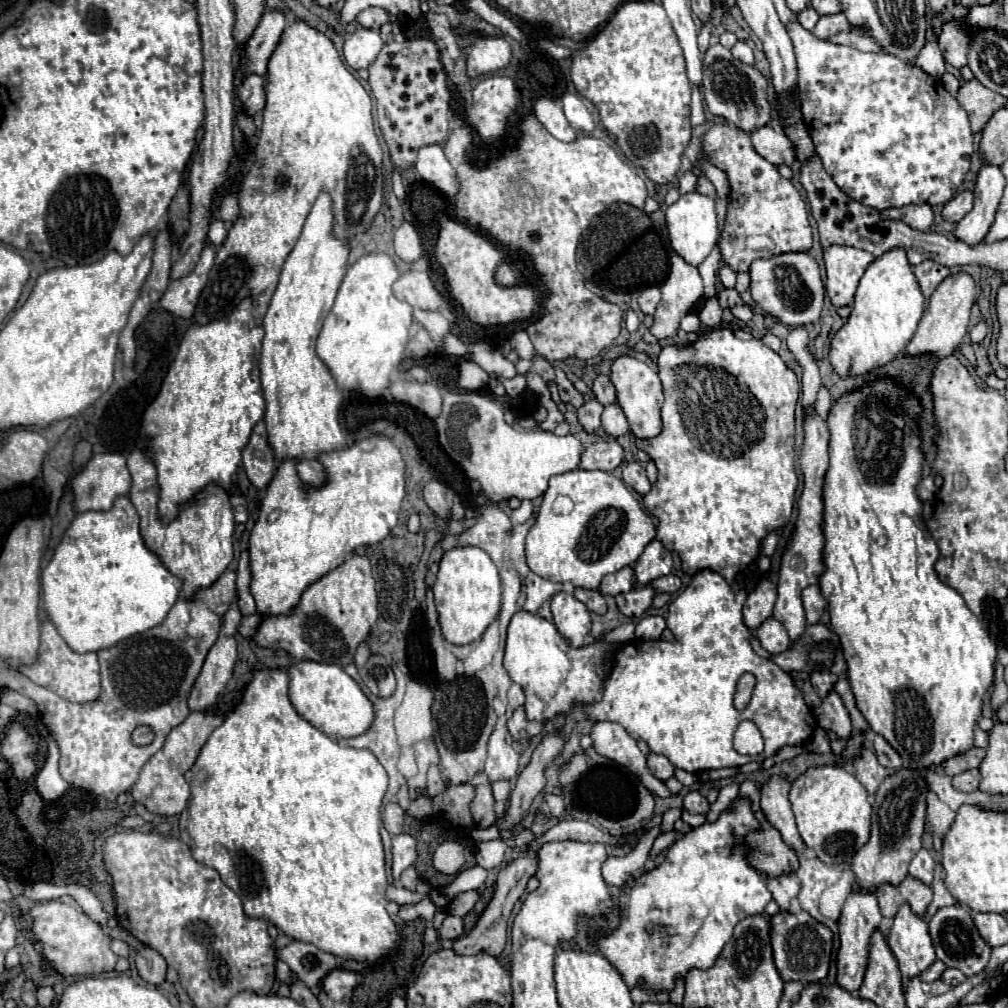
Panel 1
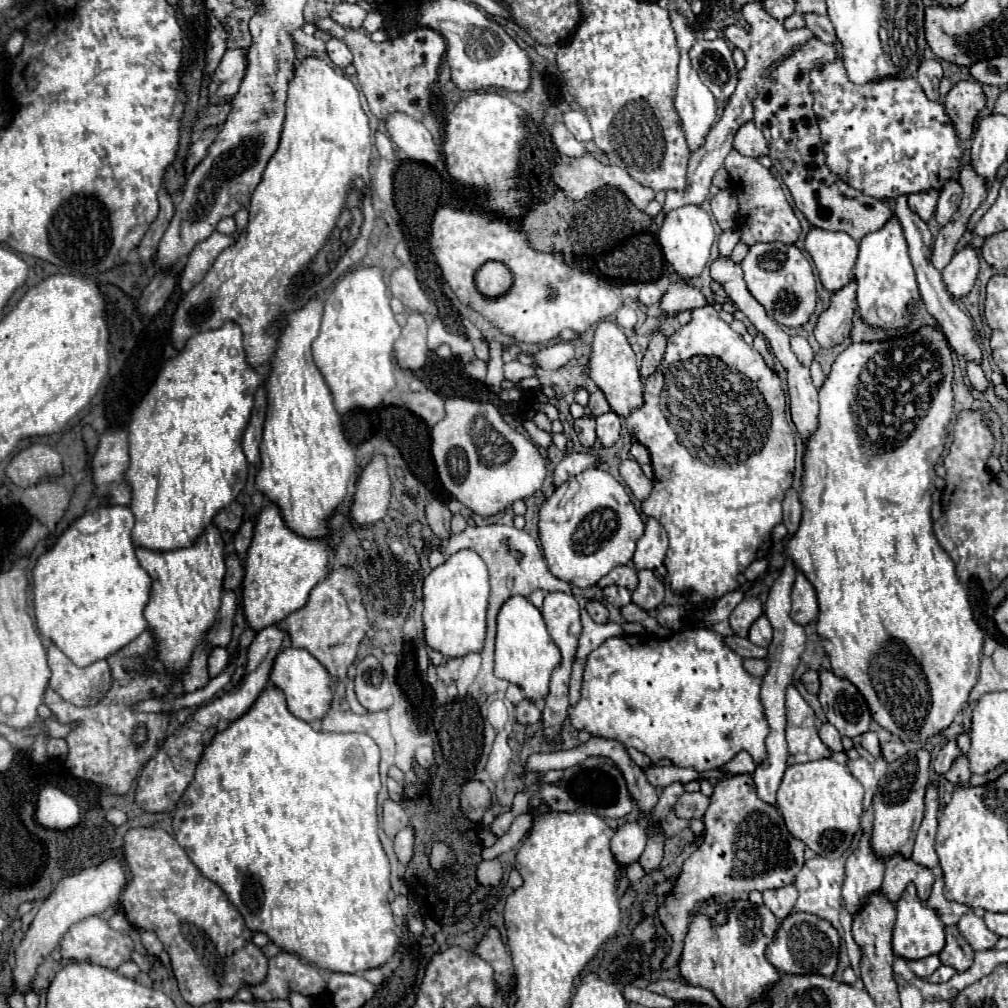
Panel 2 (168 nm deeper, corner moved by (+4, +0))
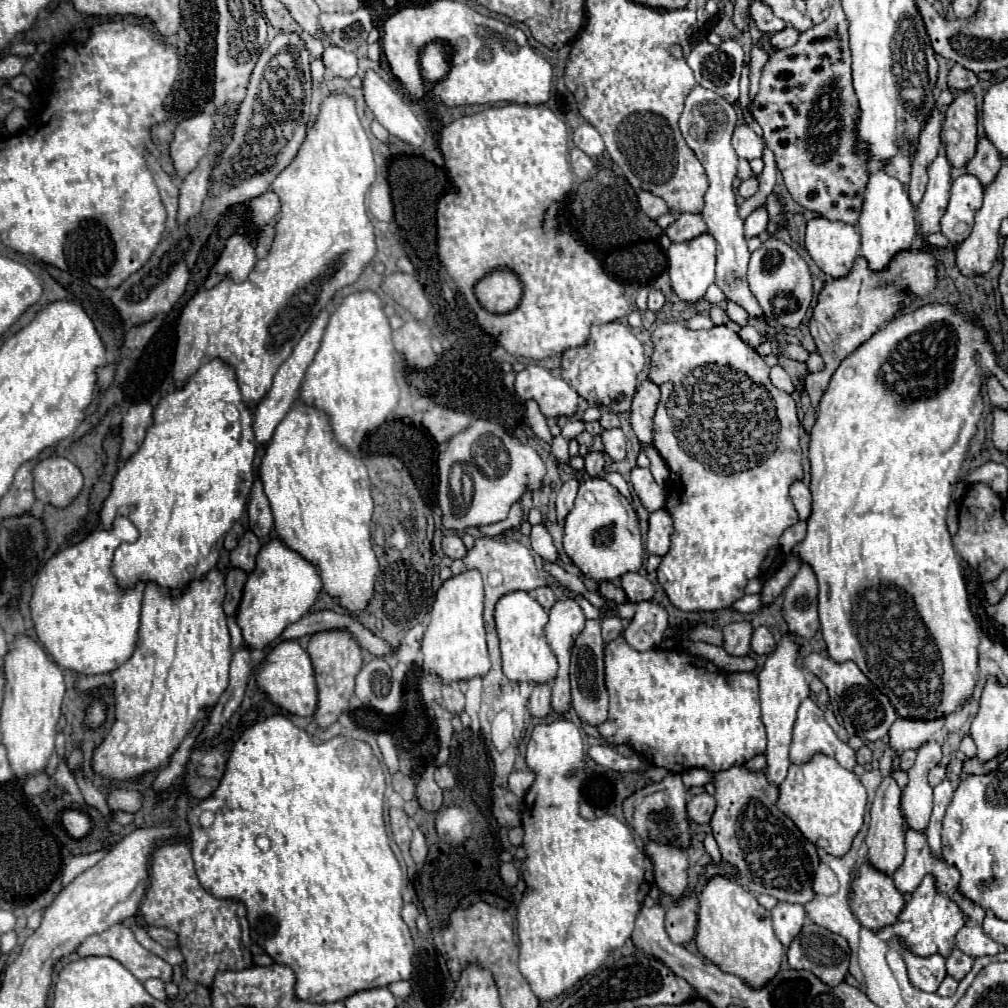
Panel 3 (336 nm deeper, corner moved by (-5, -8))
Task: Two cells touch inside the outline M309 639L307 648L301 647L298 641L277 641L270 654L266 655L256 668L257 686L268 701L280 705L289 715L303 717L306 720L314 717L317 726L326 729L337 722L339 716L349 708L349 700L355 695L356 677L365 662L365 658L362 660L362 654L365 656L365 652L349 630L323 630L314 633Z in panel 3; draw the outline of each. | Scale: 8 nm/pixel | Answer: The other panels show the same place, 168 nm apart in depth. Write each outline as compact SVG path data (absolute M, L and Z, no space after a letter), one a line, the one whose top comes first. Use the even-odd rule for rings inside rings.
M323 630L309 639L306 649L312 659L318 688L318 708L314 719L320 729L326 729L349 708L349 700L355 695L356 677L365 662L365 658L362 660L365 652L349 630Z
M277 641L270 654L266 655L256 668L257 686L266 695L268 701L280 705L289 715L296 715L309 720L316 715L318 708L318 688L314 666L307 649L298 641Z

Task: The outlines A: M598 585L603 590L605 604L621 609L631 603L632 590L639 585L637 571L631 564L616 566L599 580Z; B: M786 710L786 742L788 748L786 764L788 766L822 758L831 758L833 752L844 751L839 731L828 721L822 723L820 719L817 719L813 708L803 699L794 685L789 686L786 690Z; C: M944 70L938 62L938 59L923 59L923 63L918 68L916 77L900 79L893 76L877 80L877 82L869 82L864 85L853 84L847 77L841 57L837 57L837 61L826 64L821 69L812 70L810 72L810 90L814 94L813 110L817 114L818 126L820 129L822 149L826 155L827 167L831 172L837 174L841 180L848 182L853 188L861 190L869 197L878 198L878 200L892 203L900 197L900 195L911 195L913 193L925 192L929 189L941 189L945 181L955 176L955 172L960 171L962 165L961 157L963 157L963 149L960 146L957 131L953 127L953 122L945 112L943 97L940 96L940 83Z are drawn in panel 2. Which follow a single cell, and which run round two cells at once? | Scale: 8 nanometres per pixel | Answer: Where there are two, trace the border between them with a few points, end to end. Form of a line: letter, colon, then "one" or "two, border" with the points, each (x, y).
A: two, border (601, 588), (615, 584), (622, 585), (631, 591)
B: two, border (822, 723), (818, 729), (818, 736), (833, 751)
C: two, border (916, 77), (915, 79), (926, 97), (931, 101), (942, 102)

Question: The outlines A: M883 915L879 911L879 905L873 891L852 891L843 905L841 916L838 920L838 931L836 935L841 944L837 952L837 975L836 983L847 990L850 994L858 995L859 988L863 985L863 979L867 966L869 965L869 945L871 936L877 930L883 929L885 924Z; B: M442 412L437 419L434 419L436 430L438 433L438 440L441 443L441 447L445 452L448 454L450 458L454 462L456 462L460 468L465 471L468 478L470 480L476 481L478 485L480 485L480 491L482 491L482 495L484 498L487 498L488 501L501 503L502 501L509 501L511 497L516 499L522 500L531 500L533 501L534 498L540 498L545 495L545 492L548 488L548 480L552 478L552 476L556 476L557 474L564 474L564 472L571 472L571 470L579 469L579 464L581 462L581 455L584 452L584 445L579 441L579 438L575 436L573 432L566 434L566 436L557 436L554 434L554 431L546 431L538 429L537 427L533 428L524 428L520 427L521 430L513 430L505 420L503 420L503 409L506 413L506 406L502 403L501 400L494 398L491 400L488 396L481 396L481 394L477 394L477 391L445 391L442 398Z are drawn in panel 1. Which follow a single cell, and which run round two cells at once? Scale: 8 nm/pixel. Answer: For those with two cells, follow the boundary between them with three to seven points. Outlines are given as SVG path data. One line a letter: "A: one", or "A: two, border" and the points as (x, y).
A: one
B: one

